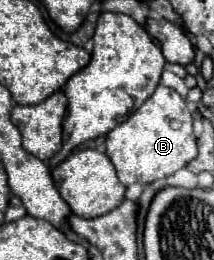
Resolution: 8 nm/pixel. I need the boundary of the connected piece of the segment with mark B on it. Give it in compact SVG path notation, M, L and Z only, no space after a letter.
M162 84L126 122L106 134L106 156L112 160L118 172L118 180L124 186L134 182L150 184L154 180L168 178L194 160L196 154L192 114L180 94Z

